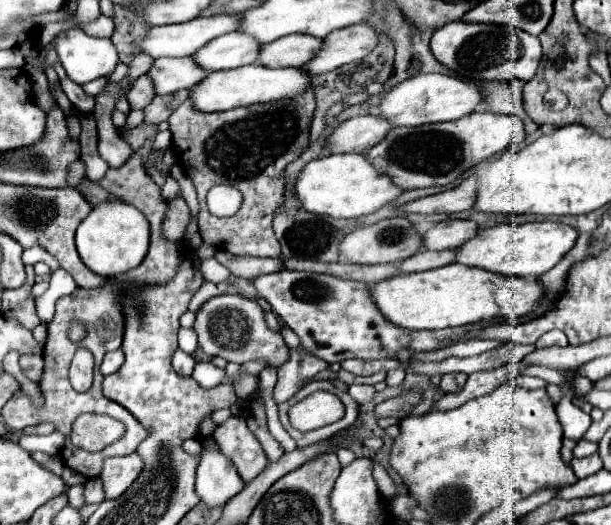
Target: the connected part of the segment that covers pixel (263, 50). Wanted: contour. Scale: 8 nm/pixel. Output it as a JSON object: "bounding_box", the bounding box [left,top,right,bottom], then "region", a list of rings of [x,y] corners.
{"bounding_box":[258,34,320,68],"region":[[[290,34],[286,38],[278,38],[260,46],[258,64],[268,68],[286,68],[286,66],[302,66],[314,50],[318,50],[320,40],[308,34]]]}

